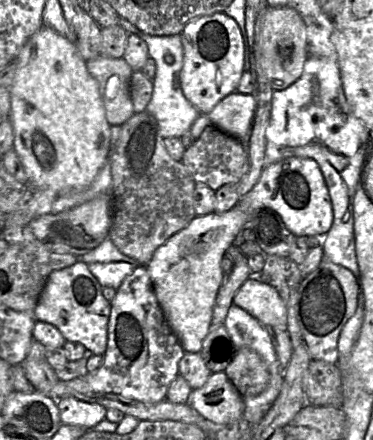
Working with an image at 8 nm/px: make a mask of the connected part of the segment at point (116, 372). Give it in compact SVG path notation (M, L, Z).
M136 266L134 271L125 277L116 290L114 299L110 302L110 311L104 362L97 370L79 378L83 378L93 391L115 393L142 402L164 400L170 383L179 373L179 361L185 351L165 320L146 266Z

